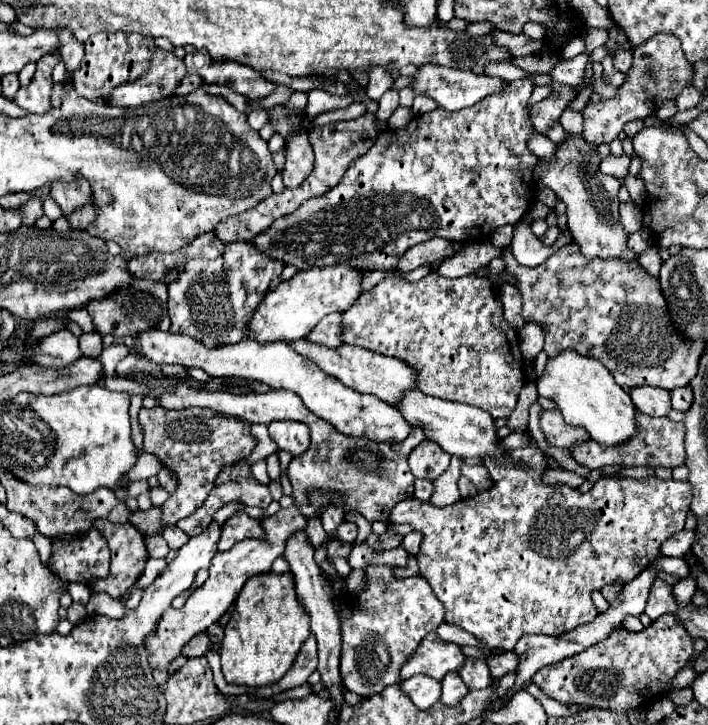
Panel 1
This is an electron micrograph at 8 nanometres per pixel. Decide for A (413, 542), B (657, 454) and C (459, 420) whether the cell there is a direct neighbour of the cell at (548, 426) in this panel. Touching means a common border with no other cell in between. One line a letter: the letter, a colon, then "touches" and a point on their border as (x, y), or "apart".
A: apart
B: touches (580, 444)
C: apart

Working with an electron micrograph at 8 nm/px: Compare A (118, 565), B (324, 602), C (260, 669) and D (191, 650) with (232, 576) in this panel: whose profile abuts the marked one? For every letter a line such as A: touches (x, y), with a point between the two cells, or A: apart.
A: apart
B: touches (288, 538)
C: touches (248, 580)
D: touches (192, 637)

